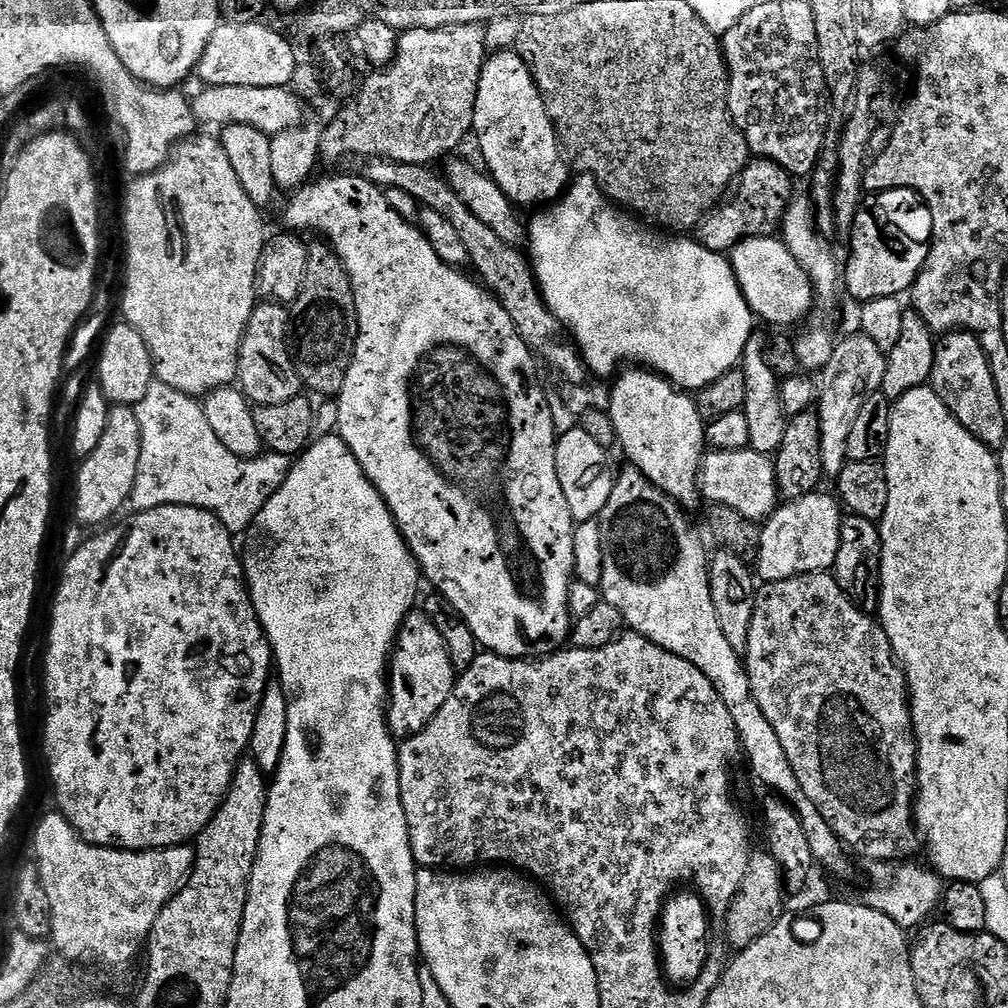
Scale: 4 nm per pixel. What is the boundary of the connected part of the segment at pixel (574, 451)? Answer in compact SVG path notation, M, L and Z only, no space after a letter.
M572 426L569 432L561 431L556 442L554 462L558 470L558 482L562 486L562 494L566 494L566 506L570 506L570 514L576 524L584 524L587 520L596 520L601 510L610 502L614 471L608 461L609 449L598 446L592 441L590 434L578 426Z

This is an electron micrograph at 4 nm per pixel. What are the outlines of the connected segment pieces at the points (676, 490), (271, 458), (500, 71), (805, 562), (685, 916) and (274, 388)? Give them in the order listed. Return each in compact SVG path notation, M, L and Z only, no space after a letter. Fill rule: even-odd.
M640 366L621 371L614 383L616 385L612 388L612 397L606 403L606 410L614 422L619 451L624 451L627 463L681 508L693 510L698 507L702 504L700 463L706 455L706 422L698 414L695 399L687 391L677 388L672 381L659 376L655 370L645 370Z
M153 382L146 398L134 407L141 418L156 416L152 420L156 433L142 442L131 507L145 512L167 504L194 506L214 514L229 532L247 533L262 506L270 502L288 476L289 457L261 454L249 458L230 454L218 442L214 430L210 430L203 403L159 382Z
M515 51L498 52L485 60L474 106L472 132L484 155L483 167L513 204L548 206L559 200L569 187L570 165L556 136L556 127L540 96L539 86Z
M824 490L781 503L776 511L763 521L760 530L760 548L754 557L754 568L759 579L764 584L773 584L795 576L809 576L815 572L835 569L841 519L842 505L839 499L832 494L827 496Z
M684 892L681 896L673 895L665 903L659 916L658 959L667 983L672 986L687 986L694 983L702 974L708 958L710 913L709 909L704 907L703 899L697 893L696 896L692 892Z
M257 303L244 331L244 345L240 347L240 371L238 387L253 405L278 406L301 395L299 379L284 380L294 372L294 360L290 355L290 312L283 304Z

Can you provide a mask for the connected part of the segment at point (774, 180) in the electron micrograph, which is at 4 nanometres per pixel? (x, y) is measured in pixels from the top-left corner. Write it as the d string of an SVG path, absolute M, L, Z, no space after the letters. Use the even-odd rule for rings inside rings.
M750 159L731 195L701 221L698 227L698 243L711 252L728 254L737 243L748 237L771 237L783 225L788 205L794 199L792 184L793 177L782 166L769 160Z

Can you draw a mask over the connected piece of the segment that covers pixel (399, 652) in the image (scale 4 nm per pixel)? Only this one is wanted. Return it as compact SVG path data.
M423 610L408 613L400 629L390 661L388 677L388 728L393 737L407 738L418 734L446 706L456 685L458 670L452 665L446 642Z

